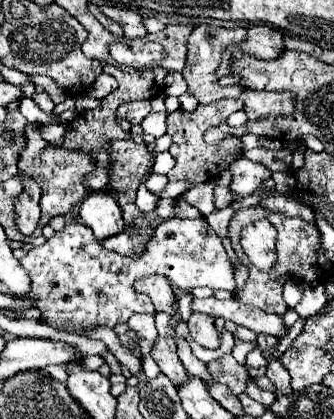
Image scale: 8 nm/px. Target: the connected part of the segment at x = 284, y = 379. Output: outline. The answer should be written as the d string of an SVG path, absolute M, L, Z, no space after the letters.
M275 360L267 366L267 378L275 386L275 396L285 396L285 394L293 392L291 386L289 386L289 374L287 374L287 370L283 370L279 360Z

